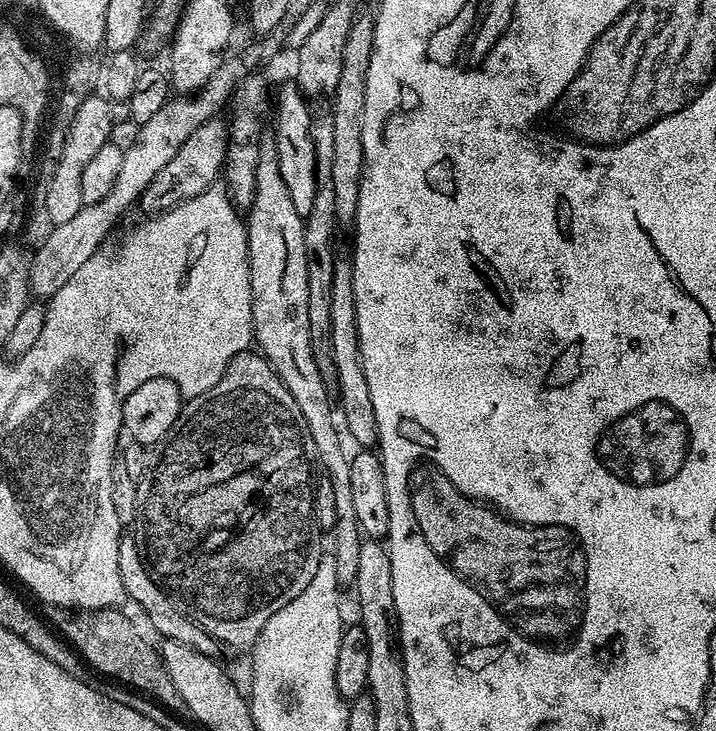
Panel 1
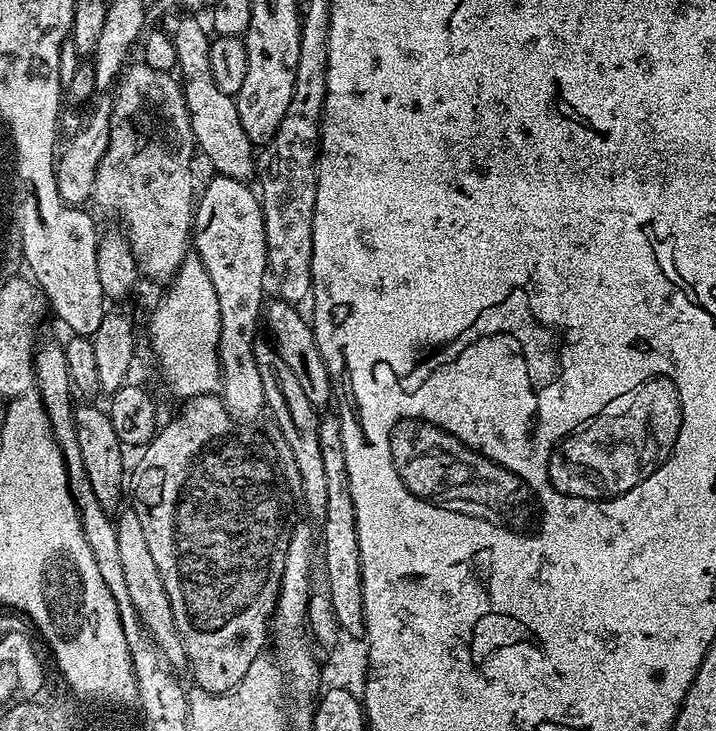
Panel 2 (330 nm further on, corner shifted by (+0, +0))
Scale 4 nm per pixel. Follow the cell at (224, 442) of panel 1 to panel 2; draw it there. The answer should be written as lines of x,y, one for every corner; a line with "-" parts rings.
219,395
189,396
183,401
180,413
161,427
150,443
144,445
139,453
140,461
136,469
130,472
131,507
138,514
138,522
142,522
142,530
146,534
146,542
150,546
150,555
158,566
158,574
162,574
162,586
166,586
166,598
170,598
170,610
174,610
174,622
178,634
184,643
184,659
186,668
192,671
195,687
207,692
230,692
242,682
242,674
250,670
250,662
258,658
264,651
264,643
270,640
270,625
276,610
276,600
280,596
280,583
286,566
288,553
288,488
283,475
278,471
278,464
272,461
272,448
256,432
247,432
228,413
223,399

